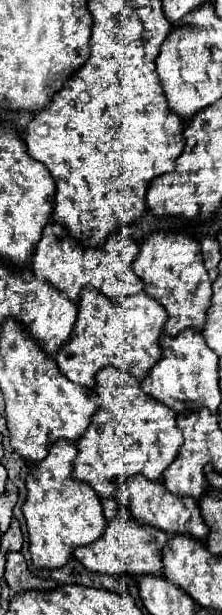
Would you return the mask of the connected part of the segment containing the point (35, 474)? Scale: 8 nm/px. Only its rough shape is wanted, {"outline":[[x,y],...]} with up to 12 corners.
{"outline":[[60,439],[28,469],[36,567],[62,567],[104,533],[100,497]]}

